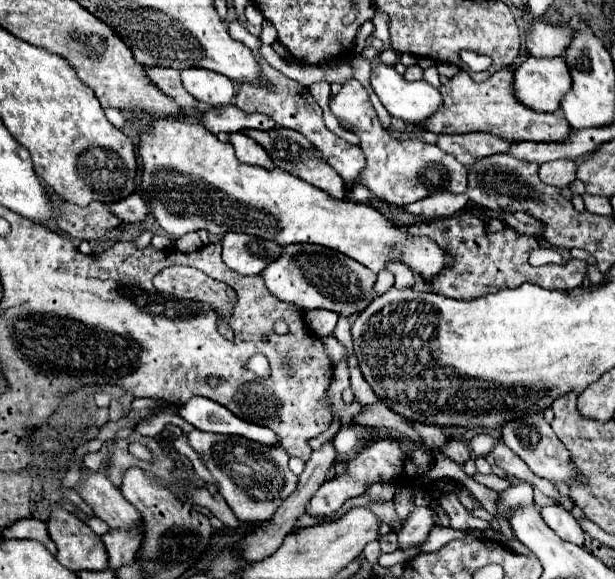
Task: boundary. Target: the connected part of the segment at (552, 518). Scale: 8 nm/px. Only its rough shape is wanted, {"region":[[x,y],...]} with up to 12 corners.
{"region":[[545,506],[545,524],[563,540],[583,546],[585,532],[561,506]]}

